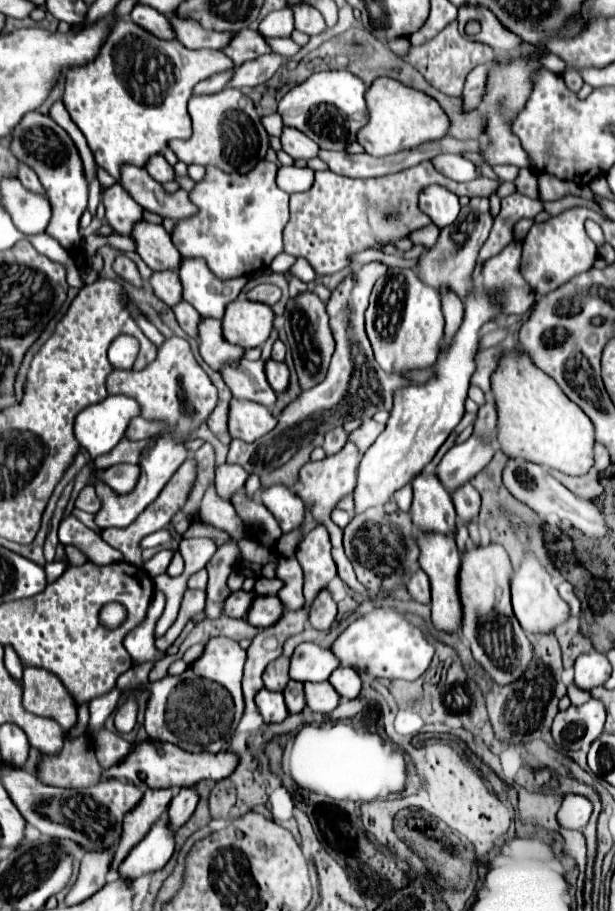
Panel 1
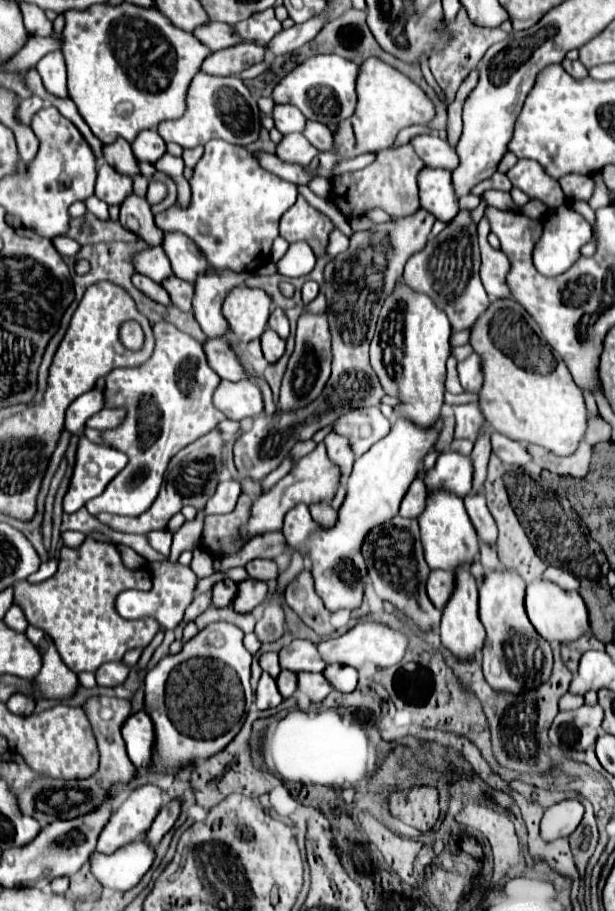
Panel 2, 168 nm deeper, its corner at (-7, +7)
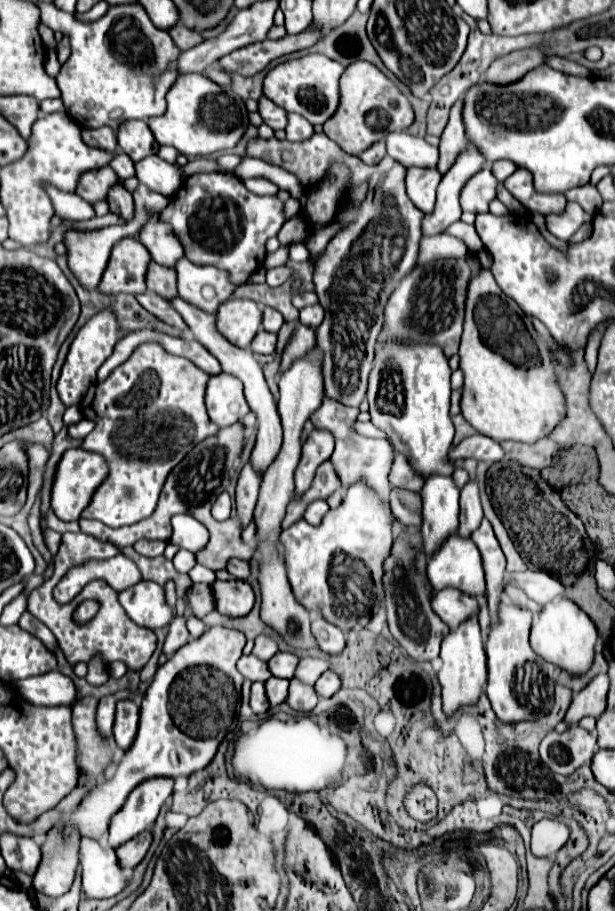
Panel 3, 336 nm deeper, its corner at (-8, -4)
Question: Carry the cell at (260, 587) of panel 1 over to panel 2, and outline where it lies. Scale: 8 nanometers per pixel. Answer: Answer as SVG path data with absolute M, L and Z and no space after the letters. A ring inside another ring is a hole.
M253 559L245 565L245 571L249 573L249 577L259 579L259 581L269 581L269 579L277 579L279 571L277 565L269 559Z

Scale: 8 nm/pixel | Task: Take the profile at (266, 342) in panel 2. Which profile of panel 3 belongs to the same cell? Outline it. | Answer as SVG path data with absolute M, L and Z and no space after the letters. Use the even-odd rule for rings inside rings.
M260 330L252 342L252 350L256 354L274 354L276 352L276 334Z

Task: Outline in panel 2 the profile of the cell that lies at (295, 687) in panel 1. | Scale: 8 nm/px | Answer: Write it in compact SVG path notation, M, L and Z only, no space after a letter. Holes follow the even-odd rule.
M281 671L279 677L275 679L277 681L277 689L281 693L281 697L291 697L293 691L297 689L297 675L295 673L289 673L289 671Z

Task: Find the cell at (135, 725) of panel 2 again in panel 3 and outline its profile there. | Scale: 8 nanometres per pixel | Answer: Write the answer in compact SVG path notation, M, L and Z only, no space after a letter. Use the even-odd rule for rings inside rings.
M132 700L118 702L116 708L116 722L114 722L114 740L118 748L124 752L134 744L138 734L138 720L140 720L140 708Z

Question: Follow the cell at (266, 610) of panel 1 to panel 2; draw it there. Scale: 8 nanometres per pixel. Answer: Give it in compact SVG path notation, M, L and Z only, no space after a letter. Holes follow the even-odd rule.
M245 579L237 583L237 595L231 601L231 607L237 613L249 613L253 607L257 607L267 595L267 585L257 579Z

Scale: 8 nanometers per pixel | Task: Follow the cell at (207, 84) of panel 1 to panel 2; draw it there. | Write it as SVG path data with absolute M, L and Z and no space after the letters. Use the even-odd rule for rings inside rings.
M241 43L239 47L227 47L221 51L211 53L203 65L201 71L209 75L239 75L243 69L251 67L253 63L261 63L265 57L267 47L261 47L257 43Z

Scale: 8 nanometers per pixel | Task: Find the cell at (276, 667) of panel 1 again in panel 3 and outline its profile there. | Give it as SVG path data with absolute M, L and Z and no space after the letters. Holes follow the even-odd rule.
M242 656L240 660L238 660L238 670L240 670L240 674L244 676L244 678L248 678L248 680L252 680L252 682L256 682L256 680L260 680L260 682L266 682L272 674L270 674L270 670L268 670L268 664L266 662L262 662L262 660L258 660L256 656Z

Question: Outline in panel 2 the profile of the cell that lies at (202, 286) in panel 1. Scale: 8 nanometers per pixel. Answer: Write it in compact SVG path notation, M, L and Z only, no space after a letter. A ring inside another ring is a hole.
M165 233L161 247L171 261L173 273L185 281L193 283L197 273L211 269L211 265L205 261L205 255L183 233Z

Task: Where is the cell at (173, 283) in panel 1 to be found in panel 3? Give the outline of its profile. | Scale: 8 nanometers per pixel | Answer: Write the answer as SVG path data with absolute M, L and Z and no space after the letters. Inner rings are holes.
M126 238L120 240L108 260L100 290L104 294L142 294L146 292L146 268L150 268L150 252L142 242Z

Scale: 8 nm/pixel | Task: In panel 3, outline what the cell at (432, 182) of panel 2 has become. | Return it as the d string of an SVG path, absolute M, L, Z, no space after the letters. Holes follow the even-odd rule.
M408 168L406 174L406 190L410 200L416 208L420 208L424 214L430 214L434 210L436 202L436 188L442 180L442 174L432 168Z

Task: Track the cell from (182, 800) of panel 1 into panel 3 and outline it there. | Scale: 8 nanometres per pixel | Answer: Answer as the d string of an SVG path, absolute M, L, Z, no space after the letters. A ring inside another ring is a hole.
M142 832L138 834L136 838L132 838L130 842L122 844L116 854L118 854L118 860L120 860L120 866L126 870L126 872L132 872L140 862L142 858L146 856L148 848L152 844L152 832Z

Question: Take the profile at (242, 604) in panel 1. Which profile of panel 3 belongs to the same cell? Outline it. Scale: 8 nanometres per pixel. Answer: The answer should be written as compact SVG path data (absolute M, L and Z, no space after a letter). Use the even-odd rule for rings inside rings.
M194 584L194 586L188 590L188 604L190 604L190 608L192 608L192 612L194 612L196 618L204 618L204 616L210 614L212 610L216 610L212 586Z

